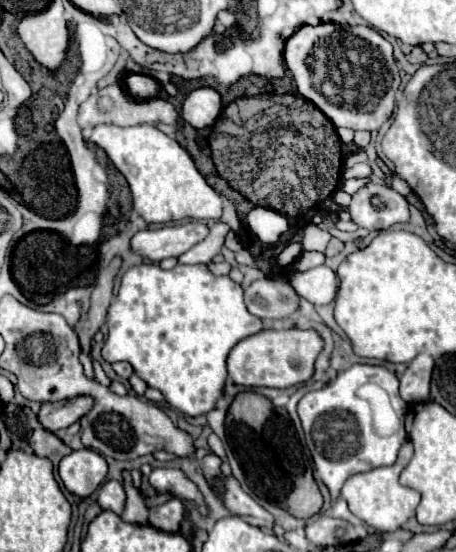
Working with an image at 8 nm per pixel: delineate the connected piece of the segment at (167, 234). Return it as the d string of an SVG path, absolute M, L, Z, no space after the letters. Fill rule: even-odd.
M203 222L165 226L157 230L141 230L133 236L131 248L153 262L161 262L163 258L185 254L191 246L203 242L207 234L209 226Z

